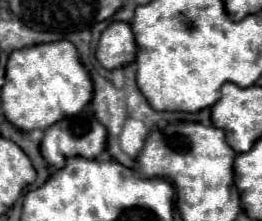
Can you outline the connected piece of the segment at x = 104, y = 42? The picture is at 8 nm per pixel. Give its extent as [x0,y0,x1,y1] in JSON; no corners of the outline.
[97,22,135,70]

